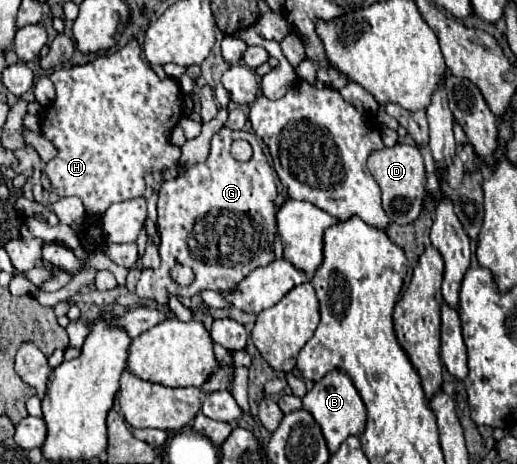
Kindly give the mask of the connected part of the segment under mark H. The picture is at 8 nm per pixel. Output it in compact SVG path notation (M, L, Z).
M130 41L126 47L122 47L120 51L116 53L106 53L98 59L94 59L92 63L86 63L86 65L76 65L76 67L70 67L70 69L56 69L52 71L50 75L54 87L56 87L56 99L54 103L44 111L44 119L42 119L42 129L44 129L44 135L58 147L58 155L46 163L46 173L56 189L56 193L60 197L68 197L68 195L76 195L84 201L84 207L88 213L104 213L112 203L118 203L118 201L124 201L124 199L132 199L132 197L140 197L144 195L144 173L148 171L162 171L162 169L168 169L168 167L174 167L180 159L180 147L174 147L170 143L170 131L176 127L176 123L180 121L182 117L182 91L180 91L180 85L178 81L170 79L170 77L158 77L150 65L146 61L142 61L140 57L140 45L136 41Z

